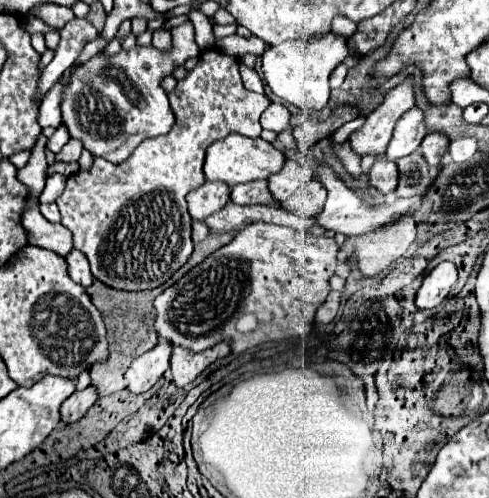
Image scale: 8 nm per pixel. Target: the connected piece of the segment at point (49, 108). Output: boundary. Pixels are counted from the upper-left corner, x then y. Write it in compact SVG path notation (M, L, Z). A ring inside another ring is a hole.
M70 69L62 75L62 79L52 87L52 91L42 99L40 109L38 109L38 123L42 127L58 127L60 125L60 99L62 99L62 89L64 81L68 79Z

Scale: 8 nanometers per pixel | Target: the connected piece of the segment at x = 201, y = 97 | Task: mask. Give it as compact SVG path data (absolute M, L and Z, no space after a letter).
M208 49L200 55L198 65L176 83L174 91L168 95L172 111L176 115L176 125L170 133L142 141L128 161L114 165L102 157L94 157L94 165L86 173L76 173L68 177L66 189L56 199L60 209L60 223L72 231L74 249L82 251L90 263L96 281L118 291L146 291L156 289L168 281L192 255L192 219L186 207L186 195L200 187L206 179L202 173L206 149L230 133L240 133L244 137L260 137L260 115L270 105L270 99L262 93L252 93L244 89L238 59L220 53L218 49Z

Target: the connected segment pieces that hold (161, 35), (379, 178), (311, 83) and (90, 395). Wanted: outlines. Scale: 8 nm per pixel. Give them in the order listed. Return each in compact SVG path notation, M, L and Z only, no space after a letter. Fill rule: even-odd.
M158 29L158 31L154 31L154 35L152 35L152 45L154 45L156 49L160 49L160 51L170 49L170 45L172 45L170 31L168 31L168 29Z
M378 159L370 171L370 185L380 193L390 193L398 185L398 167L392 161Z
M328 33L322 39L310 39L308 43L284 41L282 45L268 47L262 55L262 73L266 87L286 103L292 103L304 111L320 111L328 105L330 99L328 77L348 55L350 49L346 39L334 37L334 33Z
M86 387L84 391L72 393L64 403L62 403L62 423L76 423L80 417L86 415L86 411L96 403L98 393L94 387Z

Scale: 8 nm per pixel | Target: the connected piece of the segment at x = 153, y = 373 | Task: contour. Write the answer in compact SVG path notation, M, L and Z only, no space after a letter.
M160 339L154 349L136 357L132 361L130 369L126 371L126 381L128 381L126 389L130 393L138 395L138 393L146 393L150 387L154 387L168 369L170 353L172 353L172 345L168 341Z

